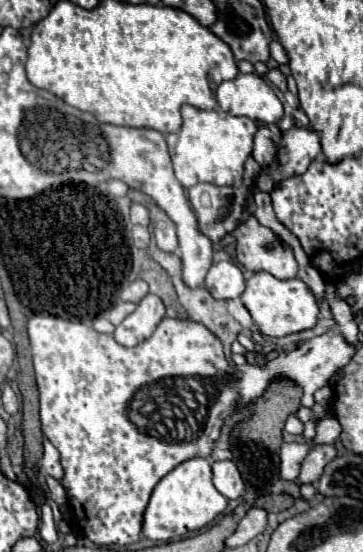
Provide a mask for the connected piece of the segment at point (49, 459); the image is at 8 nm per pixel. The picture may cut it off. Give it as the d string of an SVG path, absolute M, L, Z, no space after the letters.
M44 440L43 442L44 448L44 458L42 458L42 468L52 476L52 478L56 478L58 482L64 478L64 468L60 466L60 452L48 442L48 440Z

